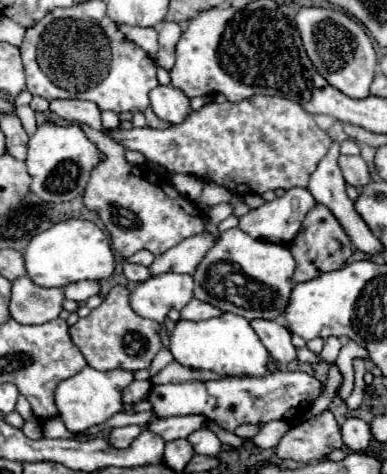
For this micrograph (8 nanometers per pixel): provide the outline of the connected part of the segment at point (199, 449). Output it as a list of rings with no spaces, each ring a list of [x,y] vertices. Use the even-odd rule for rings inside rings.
[[[201,428],[201,430],[193,432],[187,440],[191,442],[191,446],[195,448],[197,454],[217,456],[219,450],[221,450],[221,442],[219,442],[219,438],[217,438],[211,430],[207,430],[207,428]]]

